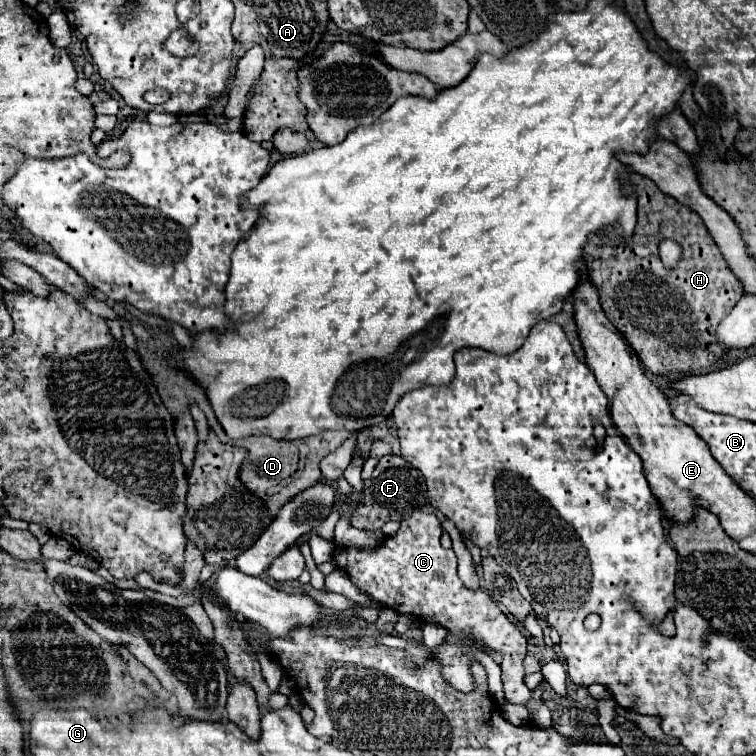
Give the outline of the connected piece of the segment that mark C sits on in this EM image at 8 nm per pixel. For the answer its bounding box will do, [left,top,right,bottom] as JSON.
[334,510,530,704]

